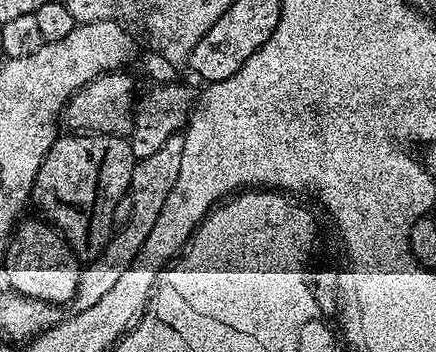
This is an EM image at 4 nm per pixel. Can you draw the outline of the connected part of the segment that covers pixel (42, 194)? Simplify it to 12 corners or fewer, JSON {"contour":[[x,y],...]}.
{"contour":[[118,134],[56,137],[30,201],[80,263],[111,241],[137,159]]}

